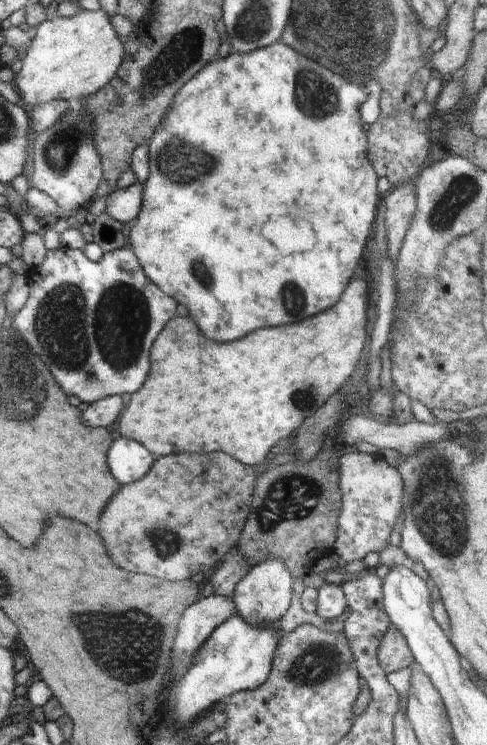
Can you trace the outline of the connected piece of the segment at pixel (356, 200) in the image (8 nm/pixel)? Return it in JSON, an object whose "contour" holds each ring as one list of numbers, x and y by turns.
{"contour":[[281,40,265,46,261,49,253,50,249,53,230,53,226,57,218,56,216,60,209,62,202,70,199,70,184,86,177,90,170,109,158,125,157,131,153,134,148,142,149,150,149,175,146,179,143,192,143,201,140,212,136,217,136,223,130,231,130,248,135,252,140,266,143,268,145,275,156,285,162,292,171,296,175,301,184,304,190,313,189,316,194,319,201,333,216,344,220,342,232,342,236,338,242,338,246,334,250,334,252,330,258,328,268,328,268,326,282,326,282,324,294,324,300,322,308,316,314,316,322,310,332,308,340,300,346,285,360,262,364,244,370,236,370,231,374,230,374,222,376,216,376,207,379,205,379,192,377,188,377,180,379,176,376,174,374,167,369,161,369,147,367,141,367,132,362,127,364,123,360,117,360,105,368,98,369,92,355,82,346,82,346,78,330,72,328,68,320,66,318,62,306,58,304,54,298,54,294,48,286,46]]}

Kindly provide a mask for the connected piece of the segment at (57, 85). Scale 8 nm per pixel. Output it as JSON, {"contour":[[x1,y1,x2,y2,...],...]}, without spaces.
{"contour":[[101,9,81,10,73,17,56,17,39,24,37,35,31,40,27,54,22,59,21,71,14,74,12,80,13,86,21,96,21,104,27,110,32,109,38,103,50,101,63,100,74,104,77,100,101,91,108,86,122,64,125,55,123,41,124,39,120,38,112,26,111,17]]}

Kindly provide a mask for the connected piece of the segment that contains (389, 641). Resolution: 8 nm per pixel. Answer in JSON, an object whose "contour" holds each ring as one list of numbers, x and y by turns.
{"contour":[[390,623,378,647,377,657,386,674,393,673,414,664,406,639,394,624]]}

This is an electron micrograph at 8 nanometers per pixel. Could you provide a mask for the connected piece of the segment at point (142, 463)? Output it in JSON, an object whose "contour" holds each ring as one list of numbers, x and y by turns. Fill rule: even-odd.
{"contour":[[124,437,115,440,108,452,108,466,121,485,140,480,150,470,155,459,141,442]]}

